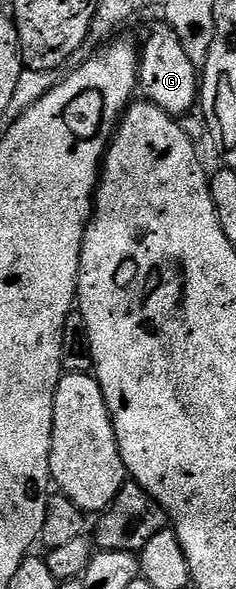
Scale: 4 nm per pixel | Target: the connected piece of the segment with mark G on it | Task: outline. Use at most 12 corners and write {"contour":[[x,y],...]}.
{"contour":[[163,20],[139,46],[144,101],[182,116],[199,102],[199,67]]}

